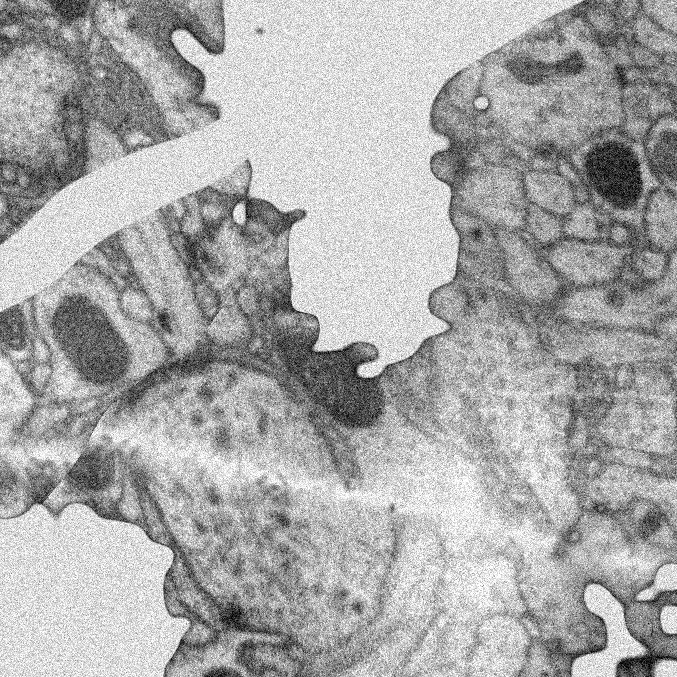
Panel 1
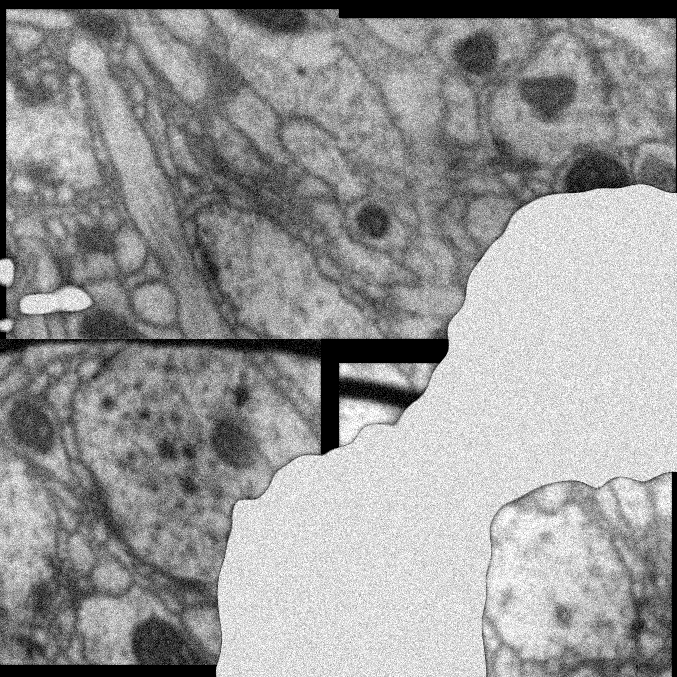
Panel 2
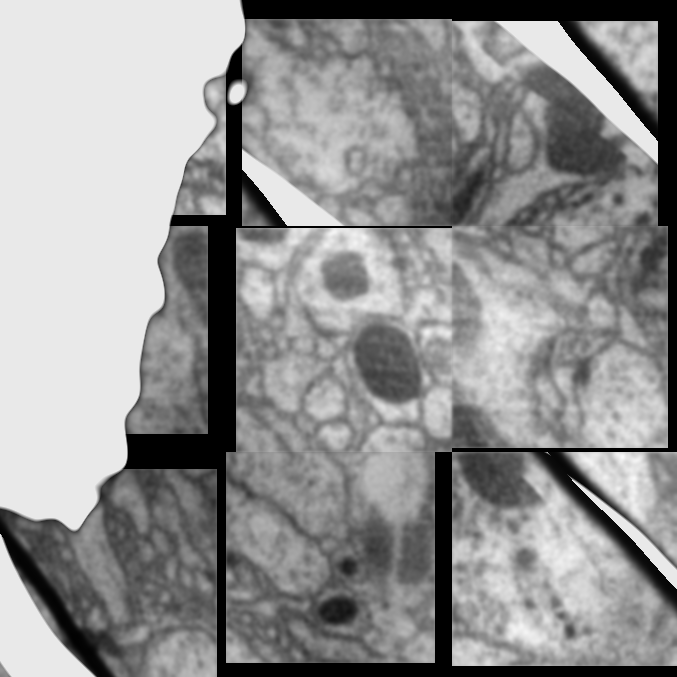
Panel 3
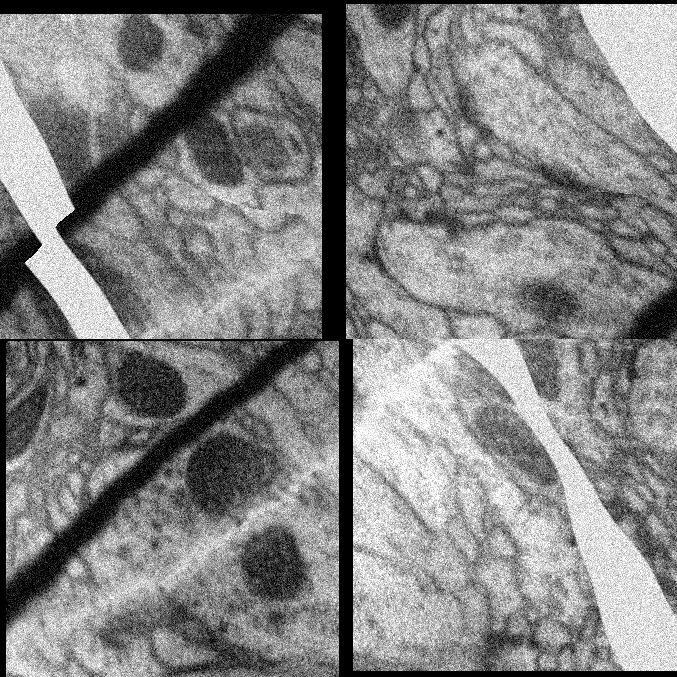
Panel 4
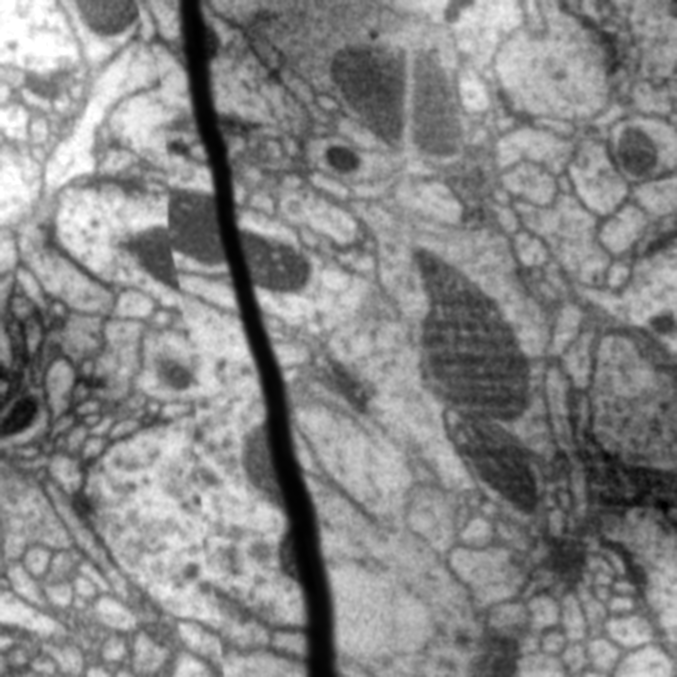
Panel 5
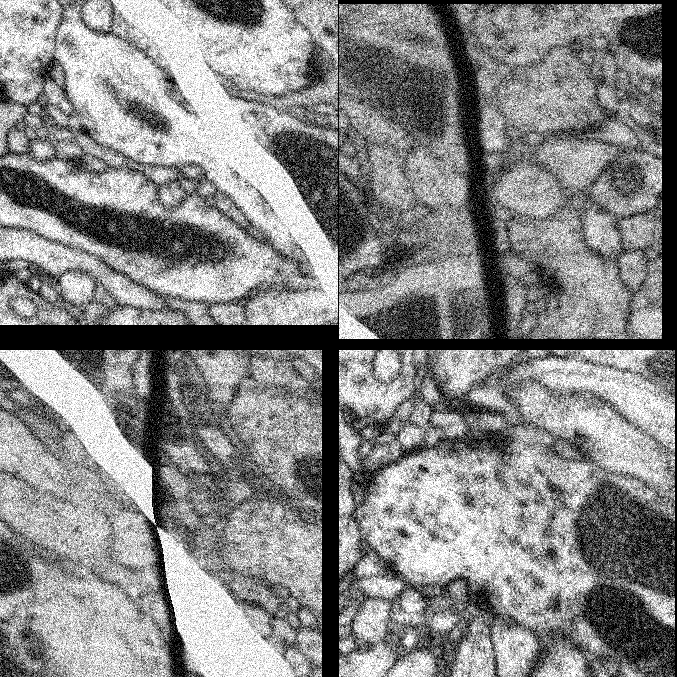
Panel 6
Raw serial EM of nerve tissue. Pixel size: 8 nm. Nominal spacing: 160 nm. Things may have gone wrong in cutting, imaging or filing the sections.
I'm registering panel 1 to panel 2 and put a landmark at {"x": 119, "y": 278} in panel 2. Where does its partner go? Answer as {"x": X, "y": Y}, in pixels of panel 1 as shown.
{"x": 102, "y": 284}

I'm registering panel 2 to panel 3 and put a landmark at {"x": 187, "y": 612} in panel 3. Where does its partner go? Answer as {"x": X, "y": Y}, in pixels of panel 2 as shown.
{"x": 218, "y": 185}

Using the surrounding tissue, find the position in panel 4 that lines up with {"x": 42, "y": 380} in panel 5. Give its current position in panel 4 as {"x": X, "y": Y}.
{"x": 28, "y": 399}

